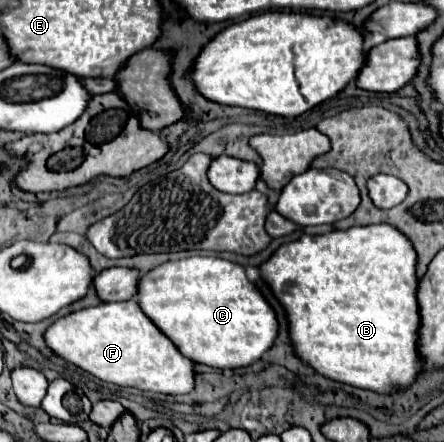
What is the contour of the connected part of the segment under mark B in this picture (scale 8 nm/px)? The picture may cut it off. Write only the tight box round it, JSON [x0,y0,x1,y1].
[259,224,423,394]

